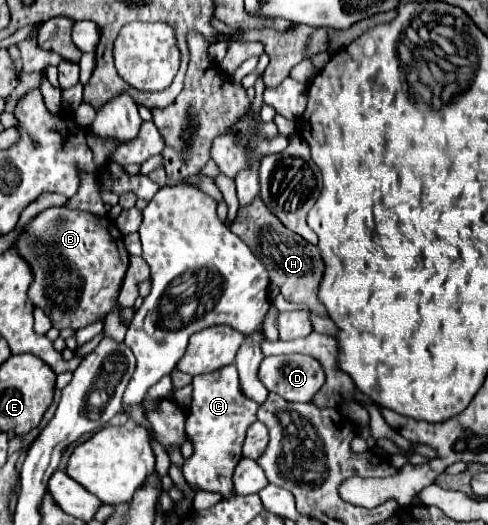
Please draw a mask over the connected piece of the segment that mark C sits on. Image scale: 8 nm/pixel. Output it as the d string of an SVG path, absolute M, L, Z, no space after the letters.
M234 363L226 365L226 369L216 369L214 373L196 375L192 387L194 393L186 419L186 433L192 439L194 453L190 459L184 461L184 479L190 485L198 485L200 491L220 493L222 499L234 497L234 465L238 465L238 461L242 459L242 443L248 425L256 421L258 403L242 397Z

